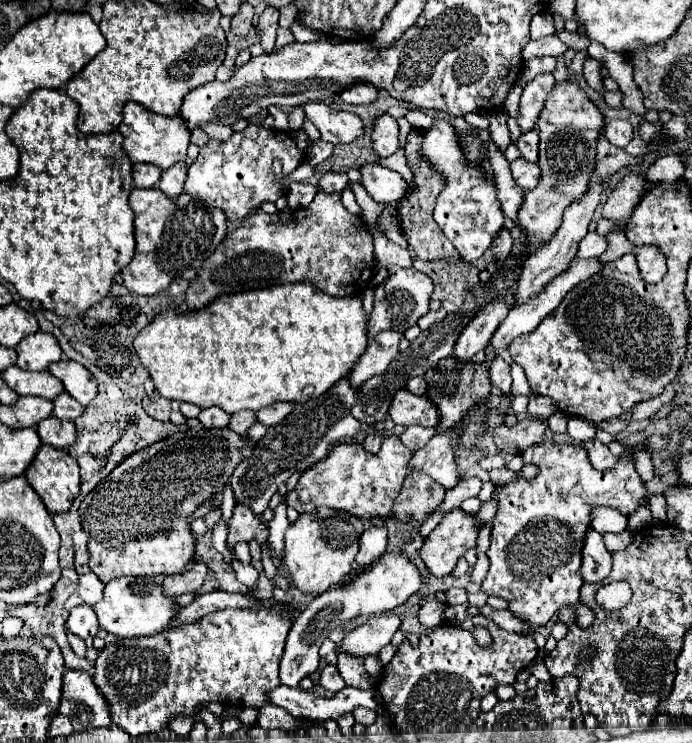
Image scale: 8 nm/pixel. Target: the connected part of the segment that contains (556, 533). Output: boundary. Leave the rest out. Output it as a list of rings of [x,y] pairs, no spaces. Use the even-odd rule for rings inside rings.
[[[540,442],[526,448],[522,460],[524,464],[534,464],[538,476],[532,480],[516,478],[494,490],[498,510],[492,518],[492,540],[486,552],[490,570],[482,582],[482,590],[504,598],[508,610],[530,626],[546,624],[566,604],[578,608],[578,622],[586,626],[594,622],[594,614],[580,606],[578,590],[584,584],[580,576],[580,552],[584,532],[592,522],[590,514],[598,506],[608,506],[630,516],[640,506],[648,506],[646,486],[634,468],[632,454],[618,456],[618,462],[610,470],[596,470],[582,446]]]

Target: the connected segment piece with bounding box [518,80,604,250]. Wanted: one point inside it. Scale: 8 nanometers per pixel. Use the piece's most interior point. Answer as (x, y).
(569, 125)

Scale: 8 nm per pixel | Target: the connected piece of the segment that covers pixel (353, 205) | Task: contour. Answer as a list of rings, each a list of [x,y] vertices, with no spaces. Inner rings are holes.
[[[346,188],[346,190],[342,192],[342,204],[344,204],[344,206],[350,210],[350,212],[354,212],[354,214],[362,216],[362,208],[358,206],[358,202],[356,202],[356,198],[354,198],[352,188]]]

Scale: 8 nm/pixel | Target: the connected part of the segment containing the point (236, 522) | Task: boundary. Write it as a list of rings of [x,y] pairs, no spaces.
[[[236,504],[232,520],[230,520],[230,532],[228,532],[228,546],[232,548],[236,542],[250,542],[256,540],[262,548],[268,548],[268,526],[264,520],[260,520],[248,506]]]

